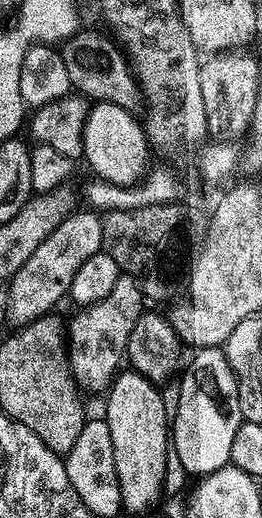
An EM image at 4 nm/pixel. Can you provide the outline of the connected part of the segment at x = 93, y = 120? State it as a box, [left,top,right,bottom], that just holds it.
[83,102,149,186]

